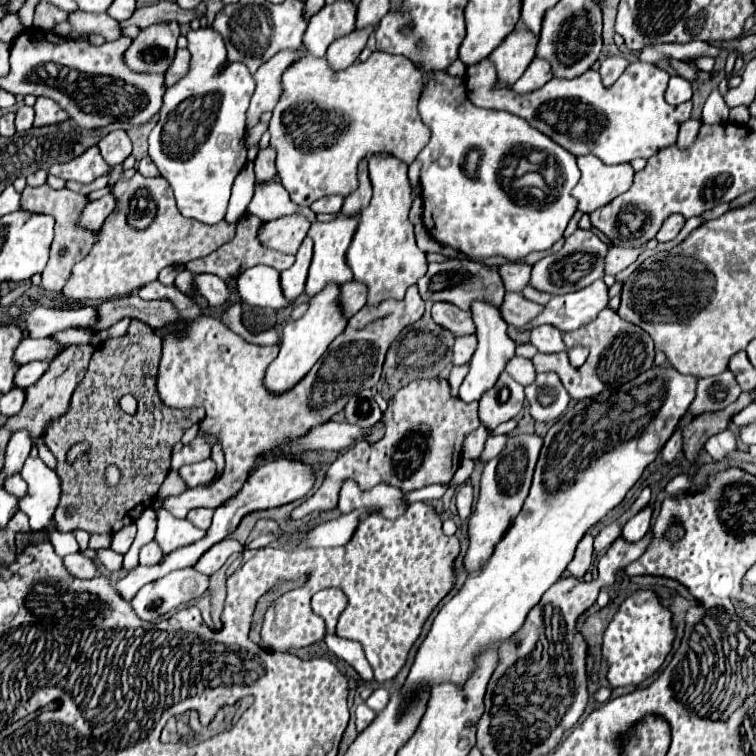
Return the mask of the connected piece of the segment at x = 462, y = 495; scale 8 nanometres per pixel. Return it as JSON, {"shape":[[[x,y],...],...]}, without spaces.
{"shape":[[[469,482],[465,486],[461,486],[461,490],[457,492],[457,514],[461,520],[465,520],[471,514],[471,496],[473,496],[473,488],[469,486]]]}

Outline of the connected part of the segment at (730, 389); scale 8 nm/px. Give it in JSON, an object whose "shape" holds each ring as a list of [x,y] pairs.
{"shape":[[[725,370],[723,374],[717,374],[717,376],[699,378],[697,394],[695,394],[695,400],[691,402],[689,410],[693,412],[693,416],[697,416],[701,412],[709,412],[709,410],[721,410],[721,408],[729,406],[731,402],[735,402],[739,398],[739,394],[741,394],[741,390],[739,390],[739,384],[737,384],[735,376],[731,374],[731,370]]]}

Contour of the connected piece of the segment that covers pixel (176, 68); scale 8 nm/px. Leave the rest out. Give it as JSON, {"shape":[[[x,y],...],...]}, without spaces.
{"shape":[[[177,50],[177,56],[175,56],[175,62],[171,64],[171,70],[167,70],[167,76],[165,76],[165,84],[167,86],[173,86],[175,82],[179,82],[187,70],[189,70],[189,62],[191,62],[191,54],[189,50]]]}

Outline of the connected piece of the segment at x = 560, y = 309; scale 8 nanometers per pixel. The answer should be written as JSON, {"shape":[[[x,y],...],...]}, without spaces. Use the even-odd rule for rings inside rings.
{"shape":[[[595,280],[587,288],[577,292],[569,292],[563,296],[553,296],[545,306],[543,314],[529,322],[525,328],[533,328],[539,324],[551,324],[561,332],[571,332],[581,328],[597,318],[597,314],[609,304],[609,288],[603,280]]]}

